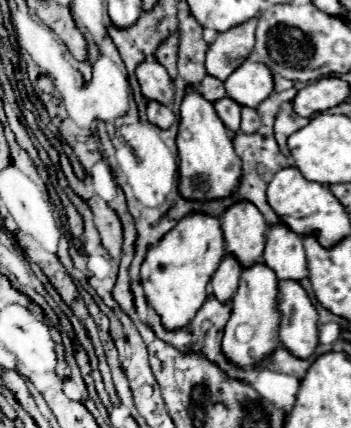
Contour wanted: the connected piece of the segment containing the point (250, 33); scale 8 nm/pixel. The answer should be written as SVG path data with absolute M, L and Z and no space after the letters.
M256 18L226 32L220 32L206 52L208 74L226 80L254 50L256 42L254 32L256 32Z

